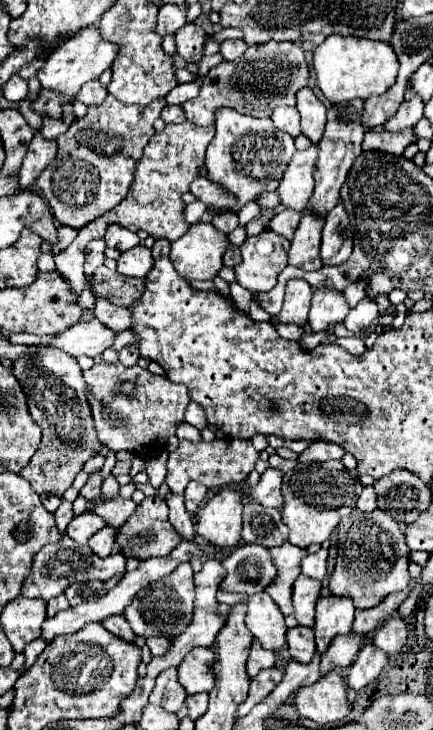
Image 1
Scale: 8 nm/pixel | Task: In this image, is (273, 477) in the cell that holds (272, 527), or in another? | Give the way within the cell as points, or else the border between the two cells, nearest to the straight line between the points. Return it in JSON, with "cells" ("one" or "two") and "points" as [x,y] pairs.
{"cells":"two","points":[[247,495],[248,501],[253,502],[253,504],[260,504],[263,505],[265,508],[276,508],[281,510]]}

